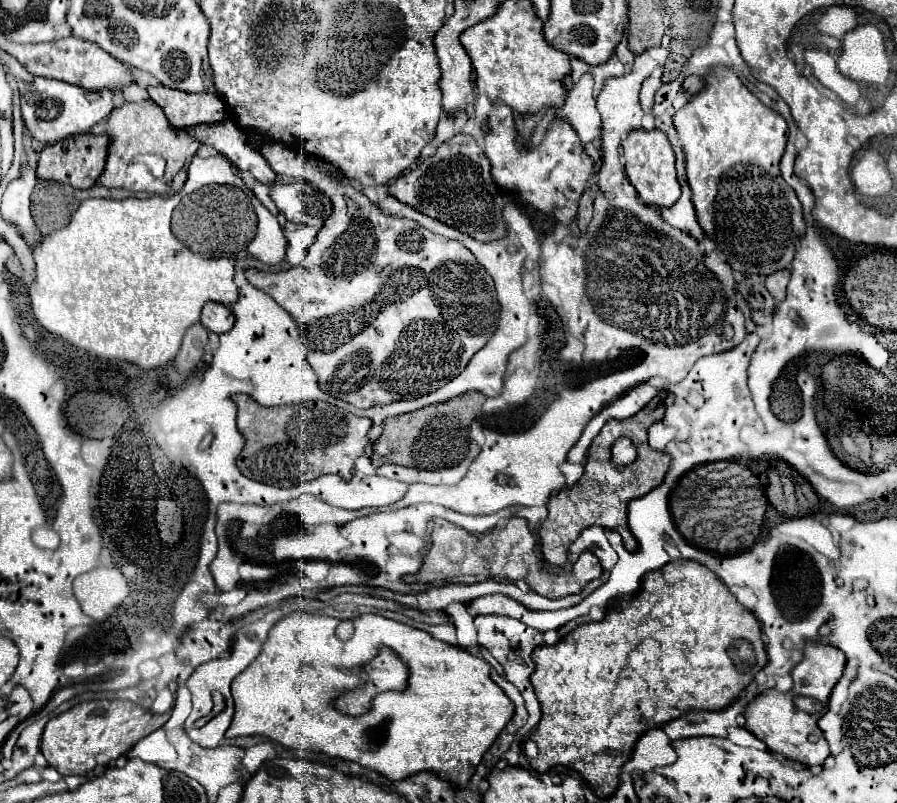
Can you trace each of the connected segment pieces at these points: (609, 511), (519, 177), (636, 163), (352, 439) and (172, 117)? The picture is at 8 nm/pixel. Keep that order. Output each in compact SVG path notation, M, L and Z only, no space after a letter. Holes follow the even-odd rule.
M660 392L656 398L652 398L652 402L646 408L642 408L636 416L632 416L628 420L622 420L622 422L608 420L590 446L584 476L572 488L564 488L558 494L550 496L548 518L540 526L542 552L550 564L564 566L568 560L568 546L580 536L580 532L584 528L588 528L592 524L604 526L608 530L616 530L624 538L624 546L628 550L638 550L636 540L628 528L626 508L628 508L630 500L640 498L640 496L648 494L650 490L654 490L656 486L660 486L664 480L664 474L668 470L670 456L664 452L652 450L648 446L648 428L658 420L658 414L662 416L662 412L664 412L662 400L666 400L668 396L670 396L668 392ZM620 436L630 438L637 450L636 460L627 466L614 464L612 454L610 454L612 444L614 445Z
M502 100L492 102L492 110L486 120L486 128L482 130L484 154L492 164L492 178L504 190L516 190L524 202L532 204L544 214L556 212L556 220L564 226L570 226L576 218L578 202L584 192L594 196L594 188L588 182L594 174L594 162L586 154L576 130L568 120L552 120L546 130L542 144L526 146L518 140L518 132L514 126L512 108Z
M660 130L630 132L628 138L624 140L624 160L630 184L636 188L638 196L648 206L668 208L680 198L680 184L676 180L676 168L674 168L674 152L664 132Z
M234 394L232 400L238 404L238 428L246 440L236 462L238 468L278 468L280 488L310 482L324 474L352 478L354 460L364 454L368 444L370 418L358 418L324 400L276 408L260 406L248 394Z
M166 86L149 87L148 93L176 128L190 128L204 122L216 124L226 120L224 102L216 94L188 94Z

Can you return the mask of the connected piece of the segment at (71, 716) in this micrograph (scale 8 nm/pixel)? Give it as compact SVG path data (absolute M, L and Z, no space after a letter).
M94 700L82 702L72 710L52 718L42 734L40 752L62 776L86 774L96 766L104 766L110 760L126 754L138 740L146 738L150 732L162 728L170 720L172 712L152 714L150 710L130 702L130 700Z

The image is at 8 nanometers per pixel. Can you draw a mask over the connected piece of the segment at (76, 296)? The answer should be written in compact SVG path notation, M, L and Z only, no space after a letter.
M196 156L188 168L188 180L184 188L174 194L174 196L150 196L150 198L126 198L126 200L106 200L106 198L88 198L84 200L78 210L72 214L72 220L66 228L52 232L34 248L34 262L36 262L36 280L30 288L30 300L32 300L32 310L36 320L52 334L64 338L78 350L84 350L88 354L94 354L98 358L108 358L108 360L124 360L130 364L136 364L144 370L158 368L174 360L174 356L180 350L184 332L200 320L202 306L206 302L218 302L224 306L232 306L238 302L238 286L234 284L234 266L240 254L248 254L250 258L256 258L264 264L276 266L286 258L286 238L282 234L282 228L262 204L254 196L254 192L244 184L244 180L238 176L238 172L232 168L232 164L224 156L208 156L200 158Z

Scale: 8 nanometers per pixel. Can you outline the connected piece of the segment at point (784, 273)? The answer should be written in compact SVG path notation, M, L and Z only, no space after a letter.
M780 270L780 272L774 272L766 278L766 288L776 300L784 300L788 282L790 282L790 270Z

